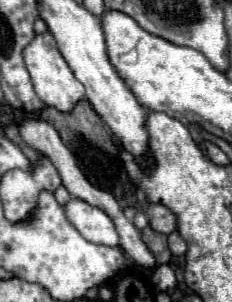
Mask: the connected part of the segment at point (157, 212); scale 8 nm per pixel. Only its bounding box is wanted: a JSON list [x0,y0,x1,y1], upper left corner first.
[146,204,176,234]

